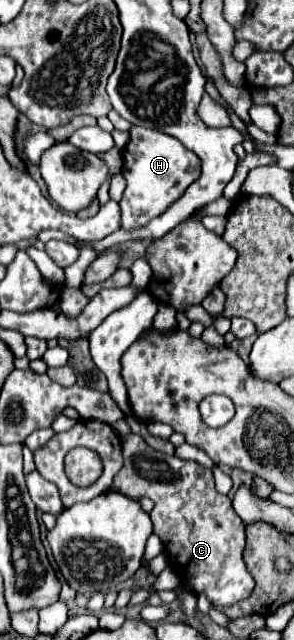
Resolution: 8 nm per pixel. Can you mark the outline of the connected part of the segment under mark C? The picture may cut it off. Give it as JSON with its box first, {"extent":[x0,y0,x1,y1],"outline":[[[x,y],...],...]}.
{"extent":[111,434,255,606],"outline":[[[129,434],[123,438],[123,450],[125,450],[125,466],[117,474],[111,488],[129,498],[135,498],[135,500],[141,496],[149,496],[155,502],[155,508],[151,512],[153,532],[161,538],[169,566],[177,570],[177,574],[181,578],[181,586],[189,588],[197,596],[199,594],[207,596],[207,600],[213,606],[233,606],[233,604],[243,602],[245,598],[249,598],[255,588],[255,582],[243,562],[245,522],[233,510],[231,498],[217,492],[213,472],[197,462],[181,460],[177,456],[167,456],[159,450],[153,450],[137,434]]]}

